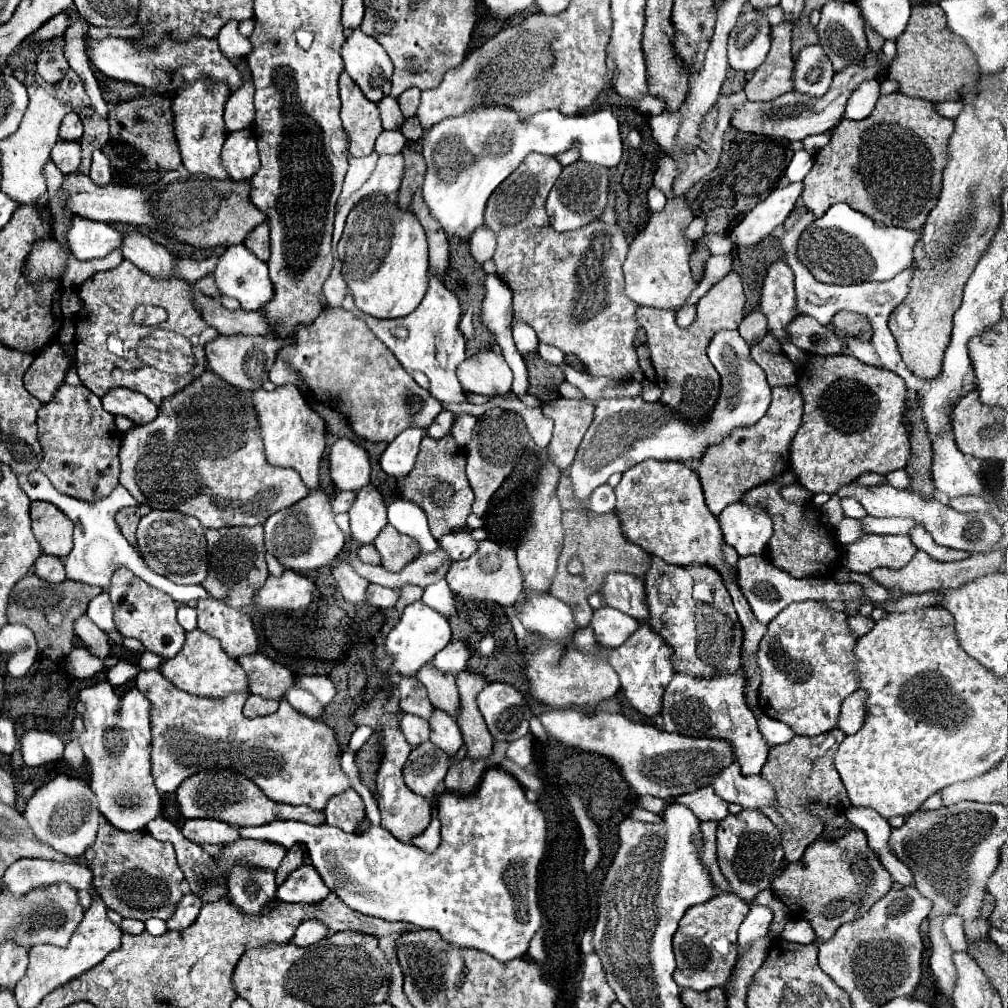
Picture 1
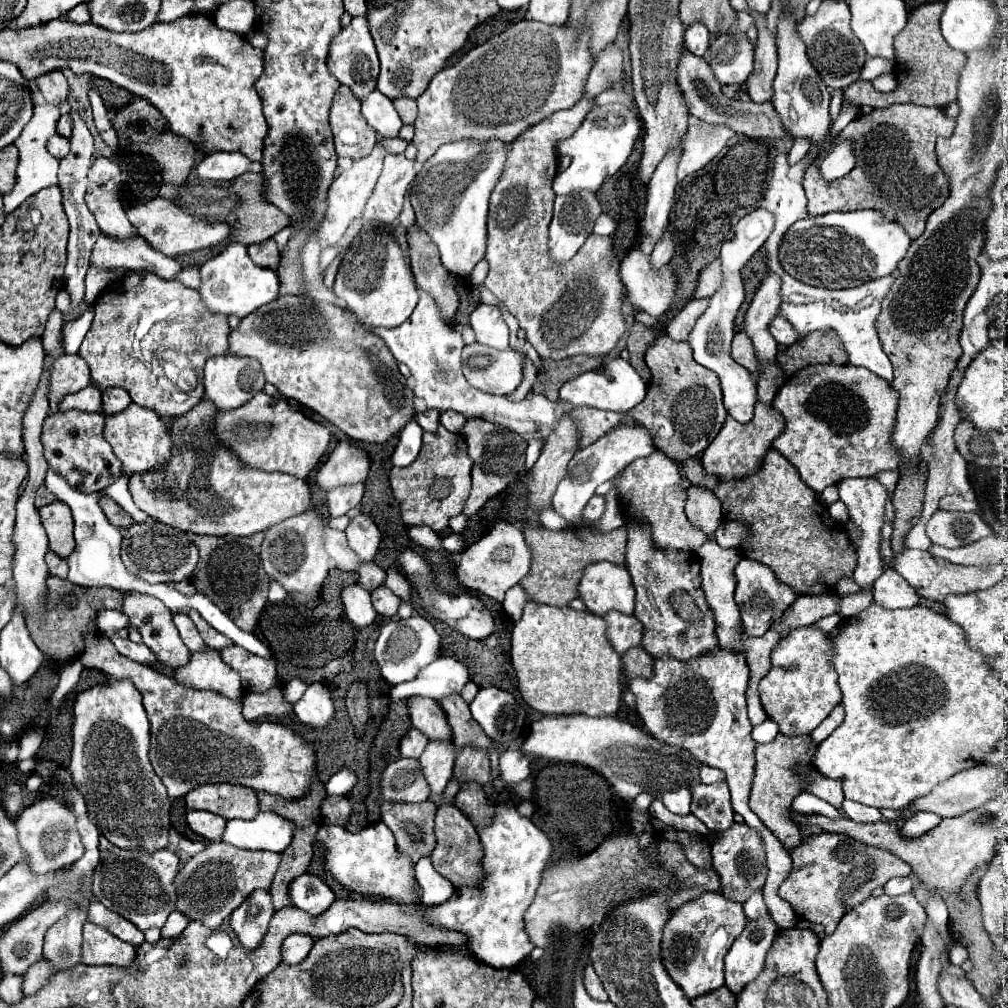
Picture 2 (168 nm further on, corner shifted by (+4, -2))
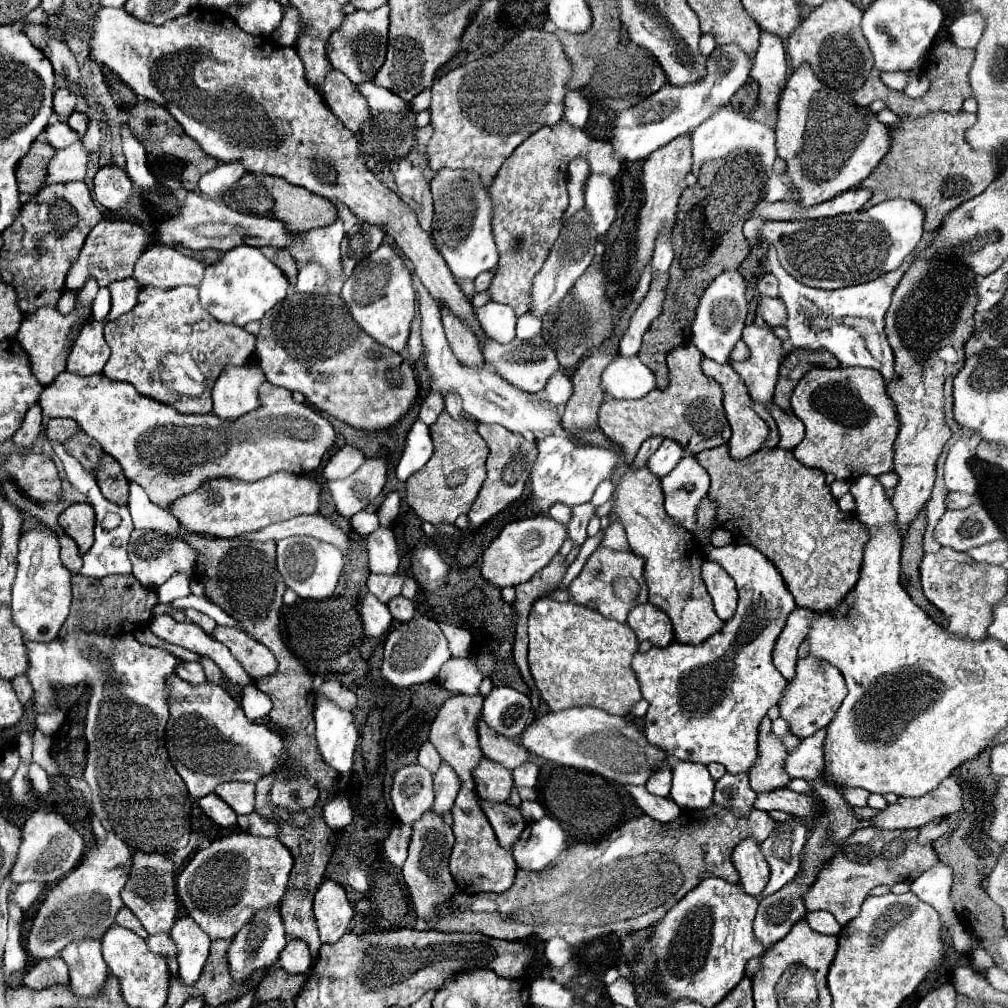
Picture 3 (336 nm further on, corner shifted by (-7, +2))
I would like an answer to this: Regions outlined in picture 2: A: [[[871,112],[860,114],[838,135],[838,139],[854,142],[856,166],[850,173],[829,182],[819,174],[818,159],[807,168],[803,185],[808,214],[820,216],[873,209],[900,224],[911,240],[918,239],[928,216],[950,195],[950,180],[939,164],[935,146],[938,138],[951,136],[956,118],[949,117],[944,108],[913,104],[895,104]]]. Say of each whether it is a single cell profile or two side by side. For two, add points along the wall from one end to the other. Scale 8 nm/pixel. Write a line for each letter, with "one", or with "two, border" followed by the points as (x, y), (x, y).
A: one

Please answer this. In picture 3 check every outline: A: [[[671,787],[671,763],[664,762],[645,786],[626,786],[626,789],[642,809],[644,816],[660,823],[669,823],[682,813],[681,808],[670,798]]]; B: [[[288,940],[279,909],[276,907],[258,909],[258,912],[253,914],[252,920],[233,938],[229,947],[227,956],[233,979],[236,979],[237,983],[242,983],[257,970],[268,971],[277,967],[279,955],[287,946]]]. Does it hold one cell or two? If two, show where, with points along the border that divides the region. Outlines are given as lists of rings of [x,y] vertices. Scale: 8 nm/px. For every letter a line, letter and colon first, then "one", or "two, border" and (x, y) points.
A: two, border (645, 786), (653, 794), (669, 798)
B: one

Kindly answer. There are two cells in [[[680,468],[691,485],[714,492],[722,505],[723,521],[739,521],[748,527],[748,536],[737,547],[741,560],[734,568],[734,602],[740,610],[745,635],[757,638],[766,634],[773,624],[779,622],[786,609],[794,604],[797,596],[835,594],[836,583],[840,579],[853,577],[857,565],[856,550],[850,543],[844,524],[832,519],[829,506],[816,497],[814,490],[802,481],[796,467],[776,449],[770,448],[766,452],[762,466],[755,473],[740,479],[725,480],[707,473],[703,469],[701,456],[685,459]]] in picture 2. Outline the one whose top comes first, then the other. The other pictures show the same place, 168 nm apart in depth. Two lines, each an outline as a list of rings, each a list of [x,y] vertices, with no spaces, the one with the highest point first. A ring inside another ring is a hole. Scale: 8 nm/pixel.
[[[770,448],[766,452],[762,466],[755,473],[740,479],[725,480],[707,473],[703,469],[701,456],[685,459],[680,468],[691,485],[705,487],[714,492],[722,505],[723,521],[739,521],[748,527],[748,536],[742,540],[740,547],[737,547],[740,556],[767,565],[777,577],[777,581],[788,585],[795,591],[796,596],[835,594],[836,583],[840,579],[853,577],[855,565],[857,565],[856,550],[850,543],[844,524],[832,519],[829,506],[816,497],[814,490],[802,481],[796,467],[776,449]]]
[[[741,557],[738,566],[734,568],[734,578],[736,581],[734,602],[740,610],[743,631],[747,636],[757,638],[766,634],[797,599],[795,591],[791,590],[788,585],[777,581],[777,577],[767,565],[753,561],[753,559]]]

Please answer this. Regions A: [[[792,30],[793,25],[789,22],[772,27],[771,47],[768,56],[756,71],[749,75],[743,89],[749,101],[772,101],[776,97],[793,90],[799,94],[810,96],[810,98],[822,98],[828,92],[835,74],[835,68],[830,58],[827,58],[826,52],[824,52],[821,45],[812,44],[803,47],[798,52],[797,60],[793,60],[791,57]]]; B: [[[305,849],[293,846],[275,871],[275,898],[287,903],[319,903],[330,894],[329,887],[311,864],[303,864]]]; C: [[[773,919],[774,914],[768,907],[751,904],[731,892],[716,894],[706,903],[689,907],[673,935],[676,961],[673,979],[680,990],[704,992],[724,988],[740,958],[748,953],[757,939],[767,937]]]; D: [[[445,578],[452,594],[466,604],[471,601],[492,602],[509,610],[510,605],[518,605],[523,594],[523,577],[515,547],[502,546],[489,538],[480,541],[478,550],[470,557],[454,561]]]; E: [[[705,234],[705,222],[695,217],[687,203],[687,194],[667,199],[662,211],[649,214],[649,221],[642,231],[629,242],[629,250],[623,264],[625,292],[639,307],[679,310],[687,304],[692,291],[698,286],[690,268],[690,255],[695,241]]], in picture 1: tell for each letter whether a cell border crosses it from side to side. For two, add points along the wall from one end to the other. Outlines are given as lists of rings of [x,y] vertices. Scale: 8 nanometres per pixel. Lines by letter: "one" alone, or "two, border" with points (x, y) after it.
A: two, border (795, 60), (793, 75), (793, 89)
B: two, border (302, 864), (289, 875), (277, 886)
C: two, border (750, 903), (748, 905), (748, 912), (736, 931), (736, 958), (738, 960)
D: one
E: two, border (694, 216), (682, 231), (687, 238), (691, 238), (694, 241)

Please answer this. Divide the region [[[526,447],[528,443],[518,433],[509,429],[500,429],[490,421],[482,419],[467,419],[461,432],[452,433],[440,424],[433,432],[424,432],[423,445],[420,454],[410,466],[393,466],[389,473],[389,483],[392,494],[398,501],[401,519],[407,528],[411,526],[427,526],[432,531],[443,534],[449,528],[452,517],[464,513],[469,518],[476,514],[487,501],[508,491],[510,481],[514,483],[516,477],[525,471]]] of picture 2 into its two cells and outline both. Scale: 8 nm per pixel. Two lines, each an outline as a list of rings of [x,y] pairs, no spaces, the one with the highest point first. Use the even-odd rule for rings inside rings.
[[[467,419],[461,434],[466,440],[468,455],[473,462],[471,471],[471,490],[468,500],[464,504],[462,513],[469,518],[476,514],[487,501],[508,491],[510,481],[514,483],[516,477],[525,471],[526,447],[528,443],[518,433],[509,429],[500,429],[490,421],[482,419]]]
[[[440,424],[433,432],[424,432],[420,454],[410,466],[393,466],[389,473],[392,494],[398,501],[401,519],[407,528],[427,526],[443,534],[452,517],[460,515],[470,496],[473,462],[461,432],[452,433]]]

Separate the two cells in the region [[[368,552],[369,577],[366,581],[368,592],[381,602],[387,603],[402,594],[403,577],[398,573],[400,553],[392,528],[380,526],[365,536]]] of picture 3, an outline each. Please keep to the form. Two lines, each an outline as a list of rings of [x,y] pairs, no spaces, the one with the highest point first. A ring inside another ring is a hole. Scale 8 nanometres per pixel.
[[[380,526],[364,539],[370,573],[398,574],[400,553],[392,528]]]
[[[370,573],[366,581],[368,592],[373,593],[381,602],[387,603],[396,595],[402,594],[403,577],[398,574]]]

